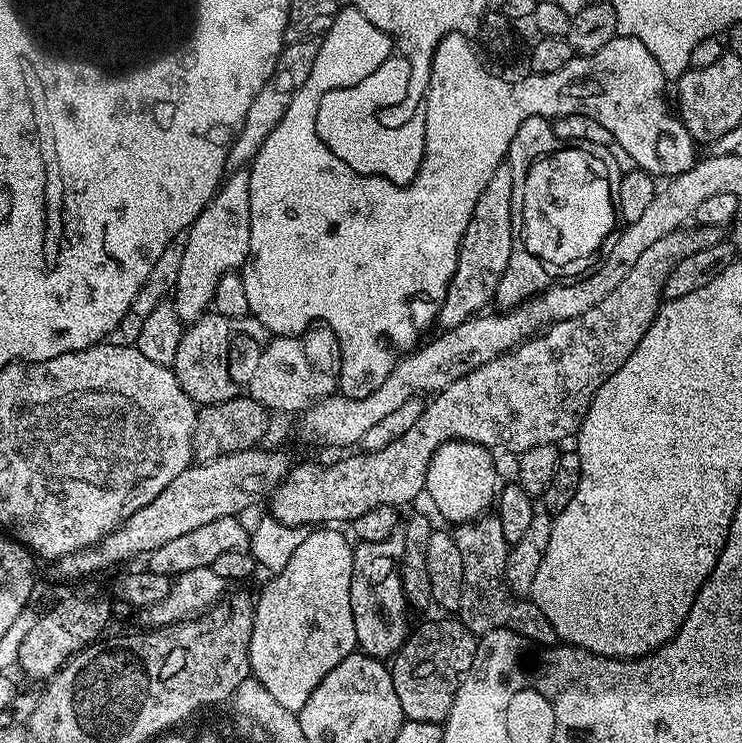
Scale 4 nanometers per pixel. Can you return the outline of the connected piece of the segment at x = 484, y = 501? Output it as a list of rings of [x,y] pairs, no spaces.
[[[451,440],[446,442],[432,456],[432,461],[426,474],[424,492],[432,495],[432,504],[440,511],[444,520],[449,520],[452,526],[475,522],[485,515],[493,507],[498,495],[498,483],[496,484],[496,464],[492,461],[493,453],[483,448],[481,444],[466,442],[465,440]]]

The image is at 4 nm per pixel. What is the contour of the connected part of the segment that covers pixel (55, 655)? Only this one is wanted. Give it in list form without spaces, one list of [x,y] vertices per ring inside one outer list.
[[[68,596],[58,601],[49,612],[41,611],[18,646],[15,667],[21,668],[32,680],[51,680],[77,652],[97,643],[109,631],[108,619],[112,616],[113,604],[109,600],[104,596]]]

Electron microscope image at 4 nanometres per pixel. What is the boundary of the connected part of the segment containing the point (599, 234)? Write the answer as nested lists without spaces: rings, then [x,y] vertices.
[[[542,116],[526,118],[526,122],[518,126],[518,134],[514,134],[514,142],[510,142],[508,147],[507,159],[528,161],[524,169],[517,171],[512,178],[512,187],[518,190],[512,198],[512,253],[496,287],[495,299],[495,303],[504,310],[545,292],[565,278],[579,277],[597,267],[602,250],[609,247],[618,228],[614,189],[622,175],[621,161],[617,160],[611,147],[558,138],[551,123]]]

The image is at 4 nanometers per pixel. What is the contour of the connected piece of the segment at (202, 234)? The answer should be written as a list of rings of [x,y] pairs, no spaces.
[[[248,168],[227,173],[226,179],[212,195],[212,200],[198,214],[182,240],[182,263],[174,289],[174,307],[185,325],[195,322],[212,308],[214,292],[223,276],[239,269],[250,250],[250,174]]]

